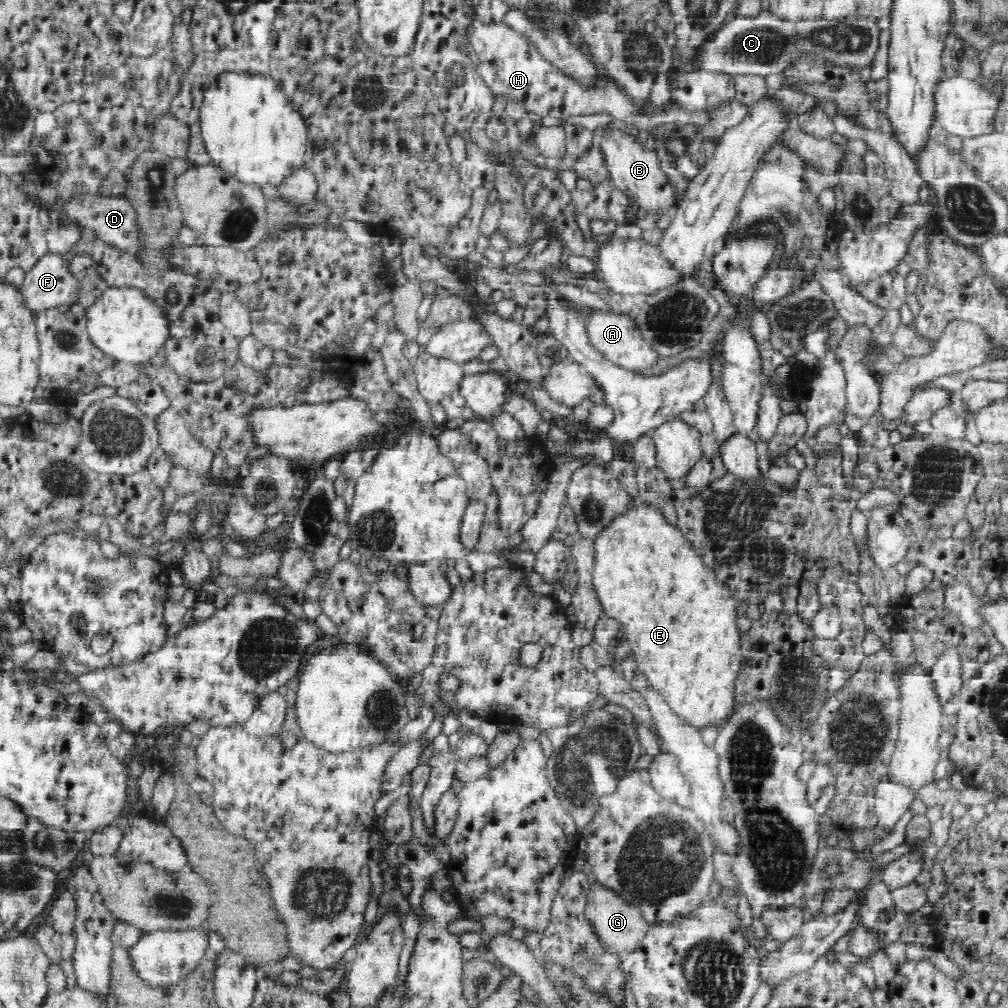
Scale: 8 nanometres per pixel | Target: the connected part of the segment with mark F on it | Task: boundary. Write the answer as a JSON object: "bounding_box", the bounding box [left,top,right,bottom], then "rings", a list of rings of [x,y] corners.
{"bounding_box":[17,253,80,316],"rings":[[[47,253],[40,258],[28,272],[22,284],[18,284],[17,290],[24,301],[24,307],[32,313],[33,316],[48,308],[56,308],[63,305],[70,305],[76,302],[80,285],[79,282],[70,275],[68,271],[69,262],[64,261],[62,256],[53,253]]]}

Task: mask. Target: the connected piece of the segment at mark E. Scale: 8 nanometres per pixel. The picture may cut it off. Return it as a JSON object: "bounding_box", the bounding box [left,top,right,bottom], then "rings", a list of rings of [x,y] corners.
{"bounding_box":[591,504,741,731],"rings":[[[642,504],[642,506],[628,505],[622,514],[618,514],[610,524],[593,538],[594,566],[591,570],[591,581],[596,591],[597,599],[600,601],[603,615],[613,618],[620,623],[621,630],[625,633],[626,639],[631,646],[631,657],[639,667],[639,671],[649,684],[657,690],[672,708],[672,711],[688,724],[695,726],[702,731],[707,726],[717,726],[724,724],[724,721],[732,714],[733,706],[736,704],[734,697],[735,676],[739,671],[741,663],[740,631],[736,626],[736,608],[738,602],[734,599],[734,594],[730,590],[722,590],[722,584],[718,584],[718,578],[712,570],[708,570],[704,561],[696,550],[692,550],[692,543],[686,540],[682,531],[677,526],[672,526],[660,508]]]}

